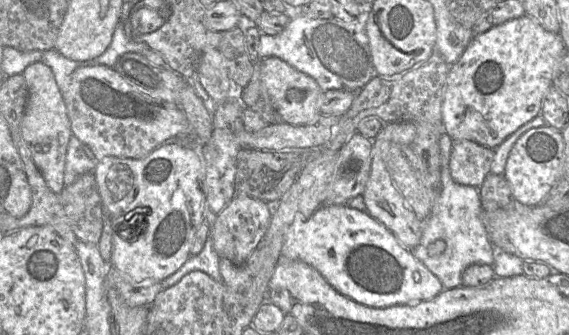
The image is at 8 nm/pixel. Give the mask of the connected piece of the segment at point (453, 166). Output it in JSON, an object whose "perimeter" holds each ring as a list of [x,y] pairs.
{"perimeter":[[[456,140],[450,155],[450,175],[458,184],[479,188],[491,174],[493,158],[494,149],[471,140]]]}

